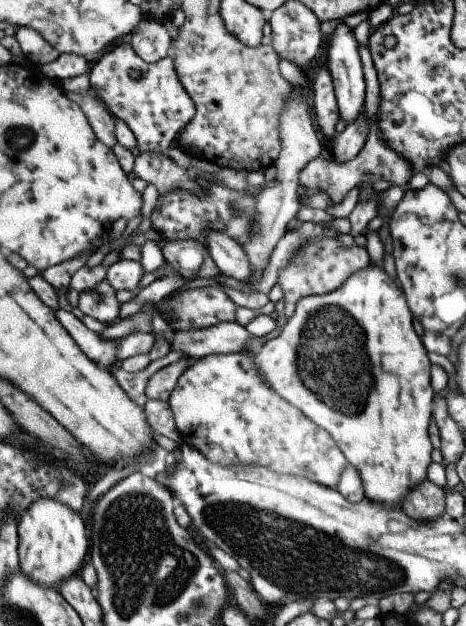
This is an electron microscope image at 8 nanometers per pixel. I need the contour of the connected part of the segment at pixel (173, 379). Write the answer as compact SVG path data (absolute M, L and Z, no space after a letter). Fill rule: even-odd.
M180 360L177 363L172 363L158 372L155 372L148 381L146 394L149 399L168 401L171 394L176 390L180 377L188 368L188 362Z

